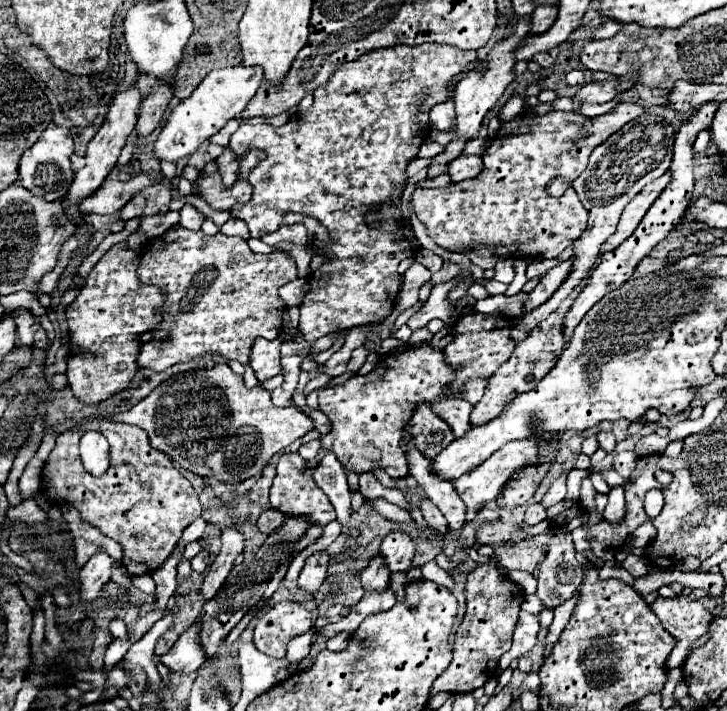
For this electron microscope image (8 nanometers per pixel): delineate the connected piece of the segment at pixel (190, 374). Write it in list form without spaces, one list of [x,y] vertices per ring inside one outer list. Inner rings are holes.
[[[219,363],[205,371],[193,369],[177,373],[129,411],[117,415],[91,415],[79,425],[95,417],[145,429],[151,445],[167,453],[177,465],[201,477],[217,477],[225,483],[237,483],[261,473],[275,453],[315,427],[315,421],[295,405],[275,407],[271,393],[261,385],[247,389],[243,377],[235,375],[227,363]]]

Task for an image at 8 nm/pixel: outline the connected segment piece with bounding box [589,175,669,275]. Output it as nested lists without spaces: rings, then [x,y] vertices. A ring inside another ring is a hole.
[[[663,175],[663,177],[659,177],[659,179],[655,179],[655,181],[651,181],[649,185],[645,185],[643,187],[643,191],[625,207],[625,211],[623,211],[623,215],[621,215],[621,219],[619,219],[619,225],[617,225],[617,231],[601,245],[601,253],[599,253],[599,257],[597,257],[597,261],[595,261],[595,265],[591,267],[591,271],[589,271],[589,275],[593,273],[593,269],[599,265],[599,261],[601,261],[601,257],[607,253],[607,251],[613,251],[613,249],[617,249],[629,235],[633,235],[633,231],[637,229],[637,225],[641,223],[641,219],[643,219],[643,215],[647,213],[647,209],[651,207],[651,203],[655,201],[655,197],[659,197],[659,193],[663,191],[663,185],[667,185],[667,175]]]

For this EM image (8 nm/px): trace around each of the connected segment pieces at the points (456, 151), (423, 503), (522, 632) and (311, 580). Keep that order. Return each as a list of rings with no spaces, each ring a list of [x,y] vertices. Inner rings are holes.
[[[451,141],[451,143],[445,147],[443,153],[431,157],[431,167],[433,167],[433,165],[439,165],[439,163],[449,163],[449,161],[453,161],[455,157],[461,155],[463,147],[465,147],[465,141]]]
[[[421,497],[419,499],[419,509],[421,509],[427,525],[431,525],[437,533],[445,533],[447,531],[447,523],[445,523],[443,513],[427,497]]]
[[[521,611],[517,627],[515,627],[515,633],[513,633],[513,645],[499,659],[499,671],[509,667],[509,663],[513,659],[519,659],[521,655],[525,655],[537,643],[537,631],[539,631],[539,617],[533,615],[533,613]]]
[[[323,551],[323,553],[313,553],[305,561],[305,565],[301,569],[301,575],[297,579],[297,585],[299,585],[299,589],[303,593],[307,593],[307,595],[313,597],[319,591],[319,587],[325,581],[325,575],[327,575],[327,563],[329,563],[329,559],[331,557]]]

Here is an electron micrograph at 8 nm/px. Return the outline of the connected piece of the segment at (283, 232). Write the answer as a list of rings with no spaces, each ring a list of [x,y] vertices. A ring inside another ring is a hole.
[[[283,225],[277,231],[264,235],[262,241],[268,245],[276,245],[277,241],[291,241],[297,245],[307,245],[307,229],[305,225]]]

